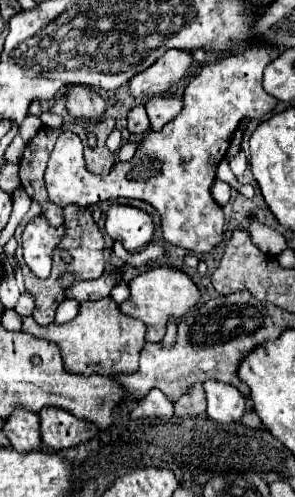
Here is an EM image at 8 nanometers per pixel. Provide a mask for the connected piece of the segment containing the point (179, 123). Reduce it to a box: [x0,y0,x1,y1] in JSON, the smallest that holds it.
[45,46,277,254]

